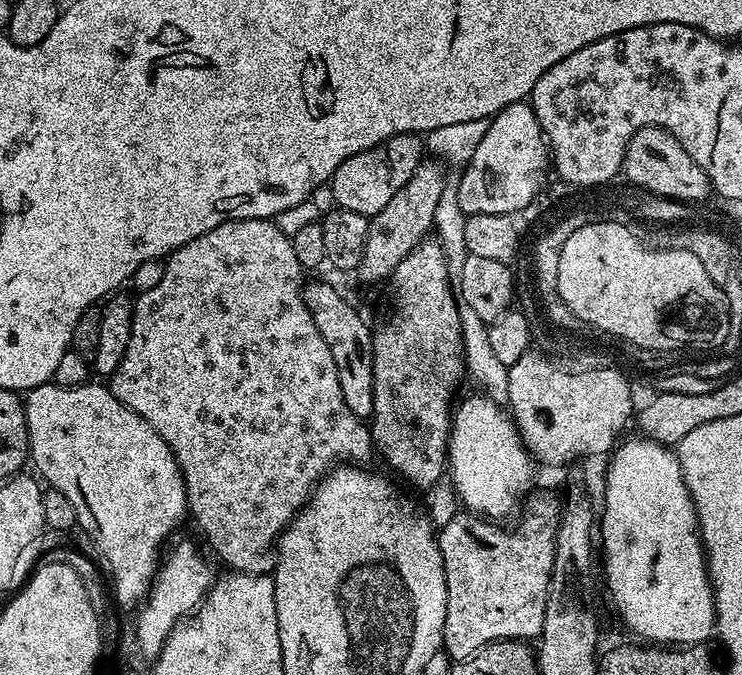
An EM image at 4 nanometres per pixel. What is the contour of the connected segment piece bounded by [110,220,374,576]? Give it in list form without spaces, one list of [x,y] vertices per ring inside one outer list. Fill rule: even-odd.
[[[227,220],[214,226],[214,230],[206,230],[198,238],[186,242],[186,246],[167,257],[158,286],[135,297],[130,346],[126,346],[126,354],[122,354],[118,370],[110,377],[114,398],[134,410],[134,414],[146,418],[146,422],[150,422],[150,426],[154,426],[154,430],[158,430],[158,434],[162,434],[170,446],[184,479],[191,519],[196,519],[209,546],[229,564],[227,567],[231,571],[245,572],[251,576],[266,576],[275,569],[276,545],[281,532],[292,523],[297,512],[308,503],[317,484],[333,468],[349,462],[364,462],[360,460],[374,456],[369,425],[346,406],[341,387],[338,386],[334,359],[304,301],[302,281],[300,282],[302,269],[294,254],[292,241],[293,237],[284,234],[272,220]]]

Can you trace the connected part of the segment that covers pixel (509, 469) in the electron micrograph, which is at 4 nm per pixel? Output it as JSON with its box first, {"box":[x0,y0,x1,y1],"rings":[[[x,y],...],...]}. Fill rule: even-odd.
{"box":[447,394,534,518],"rings":[[[487,394],[472,396],[469,400],[459,401],[452,417],[452,433],[448,435],[447,475],[456,492],[457,501],[467,511],[475,512],[485,518],[508,516],[521,507],[522,501],[533,491],[532,464],[534,457],[524,445],[516,421],[497,401]]]}

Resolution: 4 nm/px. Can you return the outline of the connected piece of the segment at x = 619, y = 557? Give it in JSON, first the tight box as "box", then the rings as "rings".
{"box":[598,438,716,646],"rings":[[[647,438],[625,439],[611,453],[606,464],[604,477],[604,490],[602,493],[602,510],[604,516],[598,520],[598,540],[604,543],[604,580],[608,583],[608,596],[620,615],[620,620],[637,636],[640,642],[659,646],[700,646],[700,643],[709,635],[713,635],[716,626],[716,599],[712,596],[712,582],[708,578],[708,566],[704,545],[700,539],[700,526],[696,518],[696,508],[692,504],[692,497],[688,494],[688,488],[684,485],[684,475],[680,473],[680,462],[675,451],[669,450],[665,445]]]}

